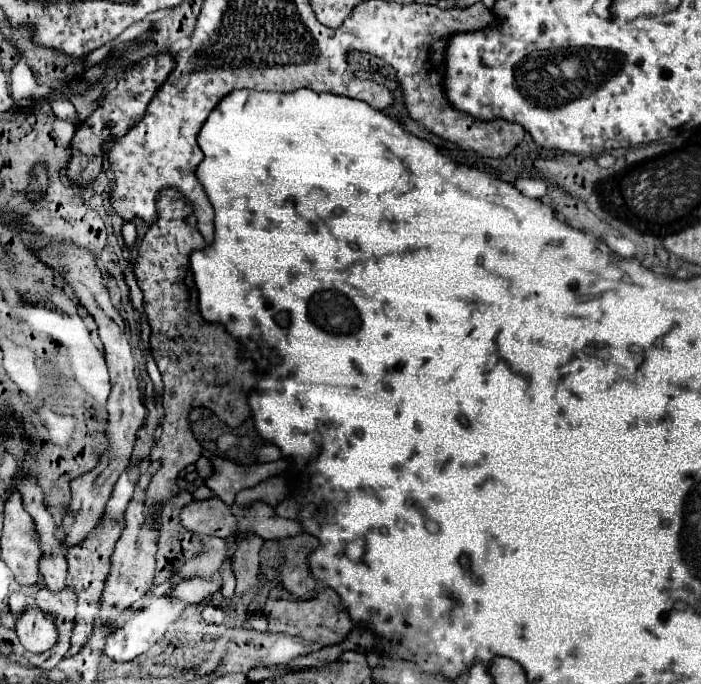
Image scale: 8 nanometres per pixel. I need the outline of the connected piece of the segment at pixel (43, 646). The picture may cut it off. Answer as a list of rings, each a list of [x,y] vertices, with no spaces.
[[[35,609],[23,613],[23,617],[17,619],[15,631],[17,631],[21,645],[29,653],[49,651],[57,643],[57,629],[53,621],[45,619],[41,611],[35,611]]]

